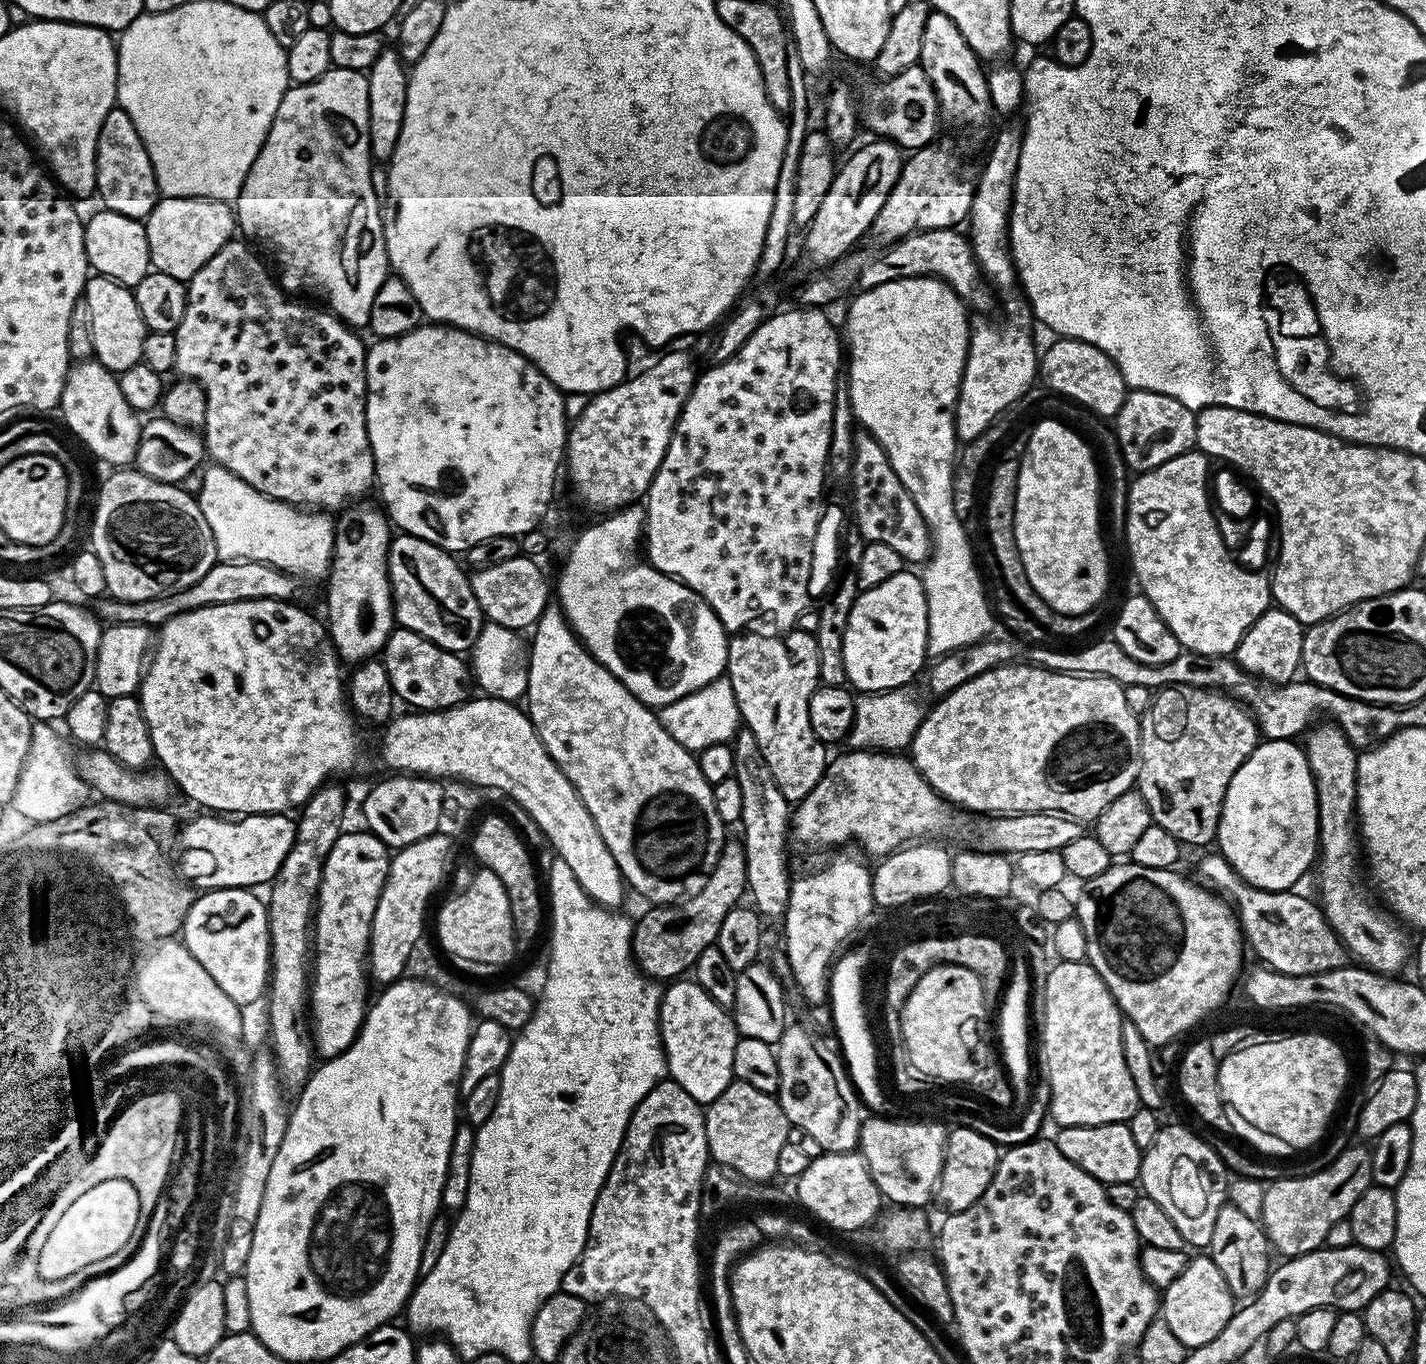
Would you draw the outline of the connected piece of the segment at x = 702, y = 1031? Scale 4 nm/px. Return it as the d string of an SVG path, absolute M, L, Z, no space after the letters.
M680 978L664 988L664 997L660 1003L660 1037L664 1043L667 1075L702 1106L714 1103L718 1094L722 1094L722 1090L726 1090L726 1086L732 1083L734 1046L738 1039L736 1023L732 1021L729 1009L718 1006L718 1002L714 1002L714 998L710 998L710 994L706 994L706 990L702 990L695 979Z

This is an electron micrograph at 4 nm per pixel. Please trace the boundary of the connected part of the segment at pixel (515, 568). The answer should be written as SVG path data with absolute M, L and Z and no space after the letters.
M518 555L471 573L474 598L478 598L478 606L484 612L485 621L515 630L531 629L535 625L536 619L544 613L544 607L550 603L550 580L548 584L538 565L535 559Z

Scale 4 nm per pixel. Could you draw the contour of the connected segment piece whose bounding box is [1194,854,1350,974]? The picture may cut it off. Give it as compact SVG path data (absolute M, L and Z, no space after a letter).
M1219 854L1204 856L1194 873L1205 888L1212 889L1232 905L1240 930L1249 949L1256 951L1257 961L1282 974L1318 974L1338 970L1349 963L1348 949L1328 925L1324 910L1315 899L1299 896L1299 891L1267 892L1248 884Z

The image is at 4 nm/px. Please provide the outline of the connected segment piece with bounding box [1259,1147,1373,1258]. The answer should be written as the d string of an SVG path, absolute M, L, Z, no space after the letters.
M1348 1148L1336 1161L1329 1163L1321 1172L1315 1172L1312 1176L1289 1176L1286 1180L1271 1181L1265 1187L1264 1201L1262 1202L1262 1214L1260 1223L1264 1226L1264 1232L1268 1236L1268 1243L1276 1248L1284 1258L1310 1254L1315 1248L1325 1247L1324 1239L1330 1234L1330 1226L1339 1220L1347 1220L1354 1202L1358 1202L1360 1195L1366 1189L1373 1187L1370 1174L1371 1151L1364 1148Z

